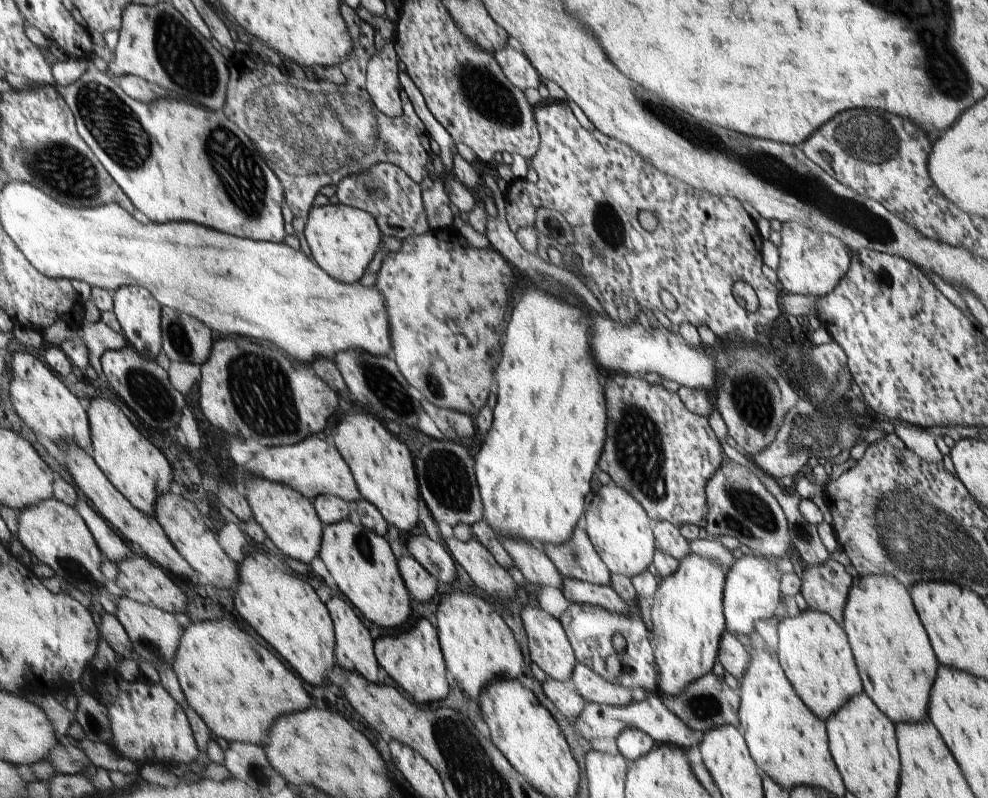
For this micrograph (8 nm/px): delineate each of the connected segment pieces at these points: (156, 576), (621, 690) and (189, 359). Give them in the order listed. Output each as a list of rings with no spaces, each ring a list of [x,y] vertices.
[[[136,555],[117,564],[120,573],[116,584],[126,597],[133,601],[158,607],[160,610],[174,614],[188,610],[188,598],[176,584],[166,576],[166,572],[152,562]]]
[[[580,661],[576,663],[571,679],[576,692],[588,703],[624,706],[633,701],[632,690],[610,680],[604,680]]]
[[[161,307],[161,325],[164,352],[171,361],[204,365],[209,360],[213,350],[212,334],[205,322],[182,311]]]

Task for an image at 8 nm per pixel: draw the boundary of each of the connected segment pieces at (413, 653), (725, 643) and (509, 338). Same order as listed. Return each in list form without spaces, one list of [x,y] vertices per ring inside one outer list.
[[[420,618],[410,630],[398,636],[380,636],[373,639],[374,652],[379,665],[386,670],[392,680],[416,702],[428,704],[448,696],[448,682],[443,652],[439,643],[439,635],[434,626]]]
[[[724,632],[719,642],[718,662],[726,672],[740,680],[749,663],[747,648],[729,632]]]
[[[536,286],[526,288],[520,304],[516,304],[514,310],[510,310],[510,312],[512,312],[512,318],[508,322],[508,330],[506,330],[504,342],[502,342],[501,357],[495,368],[498,389],[496,390],[497,403],[493,410],[493,421],[483,445],[475,457],[475,475],[484,505],[484,517],[498,540],[500,537],[518,537],[539,546],[544,543],[563,543],[570,538],[580,516],[585,514],[586,496],[590,494],[590,488],[592,488],[590,480],[596,470],[598,458],[604,450],[604,438],[606,438],[606,400],[604,400],[604,388],[598,380],[598,368],[592,360],[590,346],[588,346],[588,316],[578,306],[562,302],[560,298],[556,298]]]

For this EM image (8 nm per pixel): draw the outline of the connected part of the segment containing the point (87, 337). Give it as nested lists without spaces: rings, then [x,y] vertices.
[[[101,320],[85,321],[78,332],[78,336],[85,346],[89,363],[98,375],[98,382],[106,382],[101,357],[107,350],[120,350],[128,345],[125,336],[123,333],[115,333]]]

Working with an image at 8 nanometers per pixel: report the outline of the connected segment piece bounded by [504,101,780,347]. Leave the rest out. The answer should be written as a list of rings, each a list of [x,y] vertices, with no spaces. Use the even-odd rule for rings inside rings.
[[[544,102],[543,106],[533,108],[534,118],[541,143],[538,152],[530,160],[538,174],[536,184],[527,179],[512,180],[504,193],[505,215],[509,227],[516,232],[518,228],[535,228],[537,210],[554,209],[566,217],[573,228],[575,242],[562,246],[559,242],[538,233],[538,256],[549,261],[546,250],[550,246],[559,250],[564,258],[566,269],[586,282],[586,286],[600,300],[604,310],[614,318],[614,322],[629,327],[633,324],[630,312],[630,296],[640,308],[652,312],[660,310],[678,327],[682,322],[690,322],[696,326],[708,326],[721,340],[728,336],[740,336],[746,342],[757,346],[756,322],[760,326],[770,324],[780,314],[778,305],[779,286],[770,283],[761,271],[762,242],[756,222],[744,209],[742,203],[735,198],[719,197],[696,190],[685,182],[665,175],[649,162],[639,157],[627,144],[615,141],[602,134],[598,129],[587,130],[580,125],[570,106],[566,102]],[[649,210],[657,212],[659,220],[654,232],[647,232],[638,222],[638,212]],[[592,246],[602,250],[602,258],[592,253]],[[742,280],[752,286],[759,296],[758,313],[750,313],[740,307],[732,295],[732,286]],[[660,290],[666,290],[674,296],[677,309],[669,311],[660,299]]]

